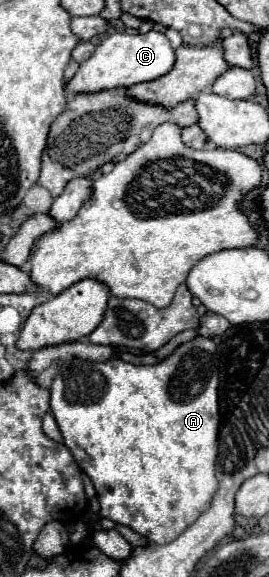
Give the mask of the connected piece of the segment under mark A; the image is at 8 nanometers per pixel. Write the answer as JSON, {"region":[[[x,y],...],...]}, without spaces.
{"region":[[[196,337],[188,343],[182,343],[170,357],[162,359],[156,365],[132,365],[120,359],[110,359],[106,363],[92,363],[92,361],[76,361],[68,367],[64,367],[56,379],[50,385],[50,411],[60,427],[64,445],[70,449],[74,461],[78,467],[92,479],[98,501],[100,501],[100,517],[108,517],[114,523],[126,525],[146,537],[150,543],[166,545],[174,541],[190,523],[198,519],[202,511],[208,509],[216,489],[218,481],[214,475],[216,457],[218,457],[218,361],[216,361],[216,345],[212,339]]]}

